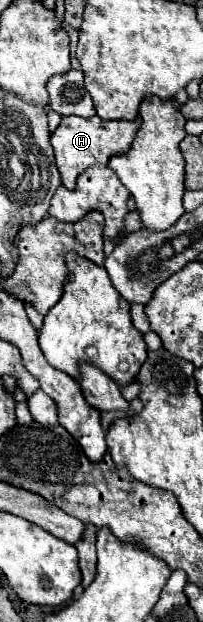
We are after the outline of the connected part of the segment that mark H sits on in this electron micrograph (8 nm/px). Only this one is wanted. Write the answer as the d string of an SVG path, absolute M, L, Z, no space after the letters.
M65 116L57 130L51 134L51 146L55 150L55 162L61 172L63 186L73 190L77 176L87 170L91 164L107 164L113 154L121 154L129 150L137 130L141 126L141 118L129 120L101 120L99 116L93 118L77 118L77 116Z

